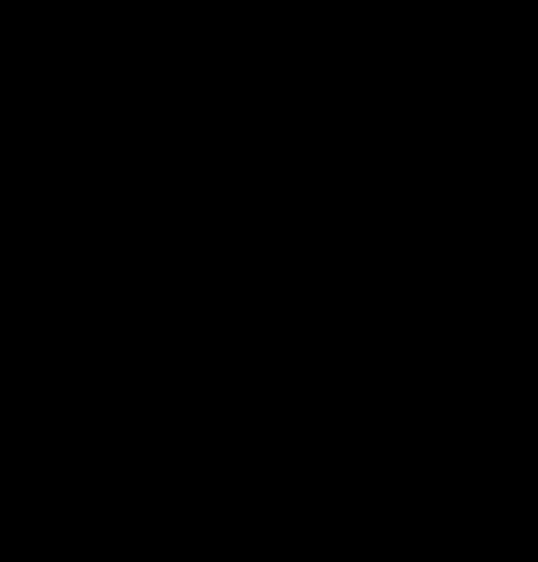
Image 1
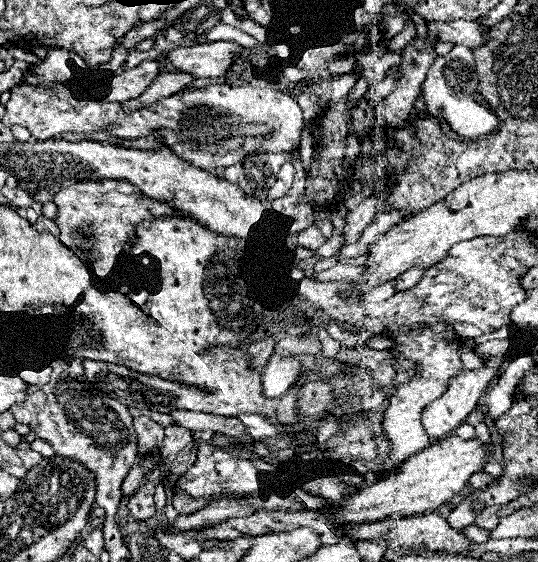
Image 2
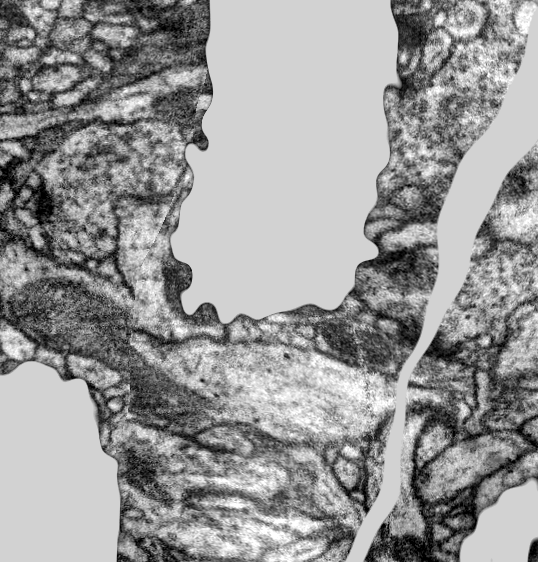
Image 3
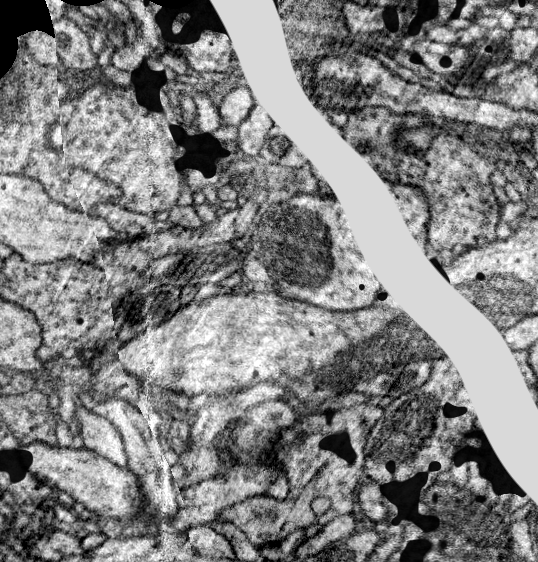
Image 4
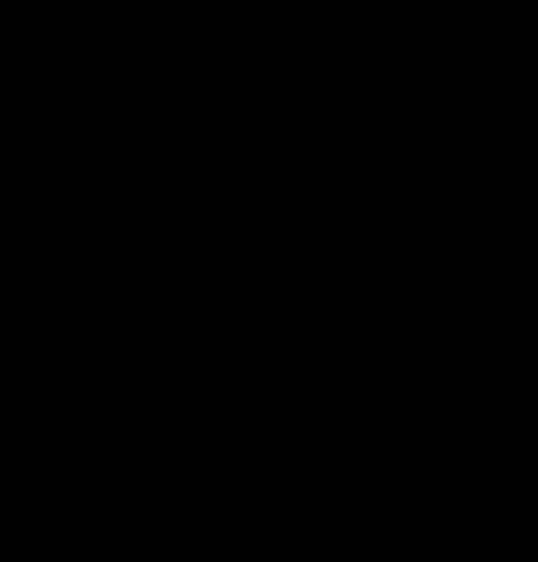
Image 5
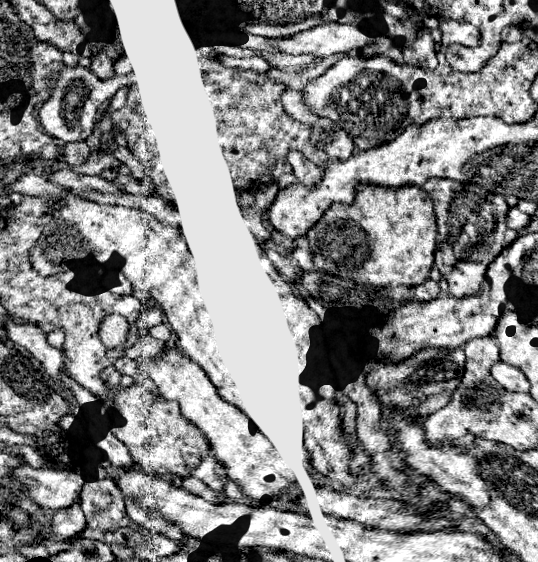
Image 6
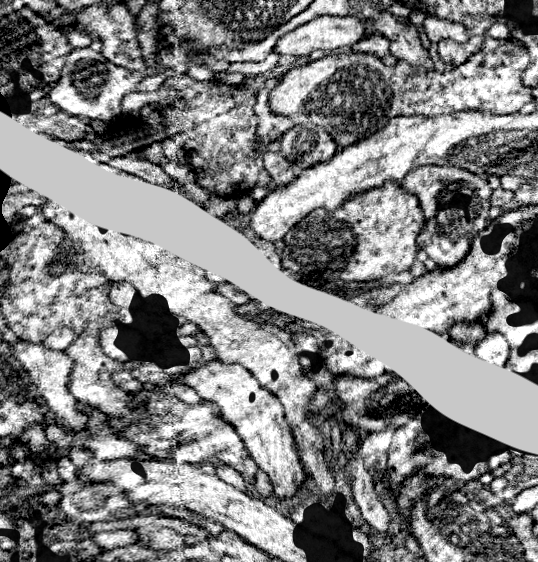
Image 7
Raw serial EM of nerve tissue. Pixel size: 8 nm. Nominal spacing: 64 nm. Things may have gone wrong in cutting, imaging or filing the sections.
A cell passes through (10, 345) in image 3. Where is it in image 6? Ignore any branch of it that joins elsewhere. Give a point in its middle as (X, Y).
(510, 376)

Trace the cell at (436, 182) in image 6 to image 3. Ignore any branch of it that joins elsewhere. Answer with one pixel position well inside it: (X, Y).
(100, 162)

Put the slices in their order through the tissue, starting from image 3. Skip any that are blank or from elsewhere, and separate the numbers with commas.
3, 4, 2, 7, 6

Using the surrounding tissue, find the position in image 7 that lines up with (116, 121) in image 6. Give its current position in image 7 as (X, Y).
(144, 107)

